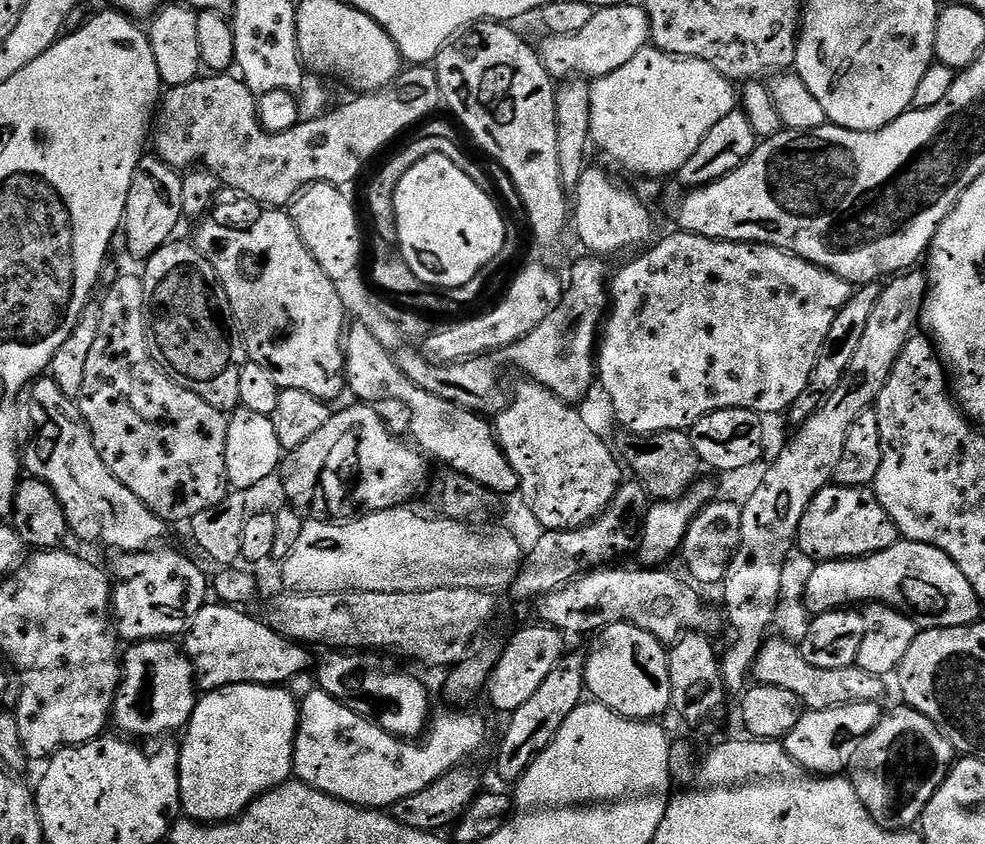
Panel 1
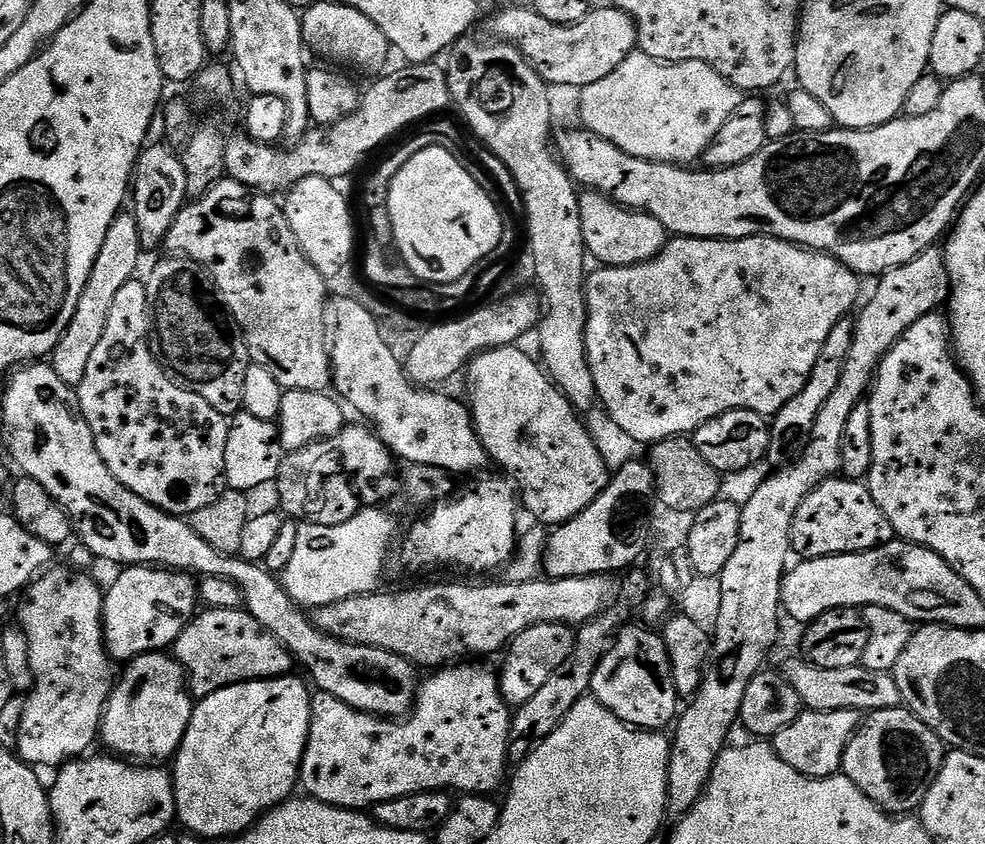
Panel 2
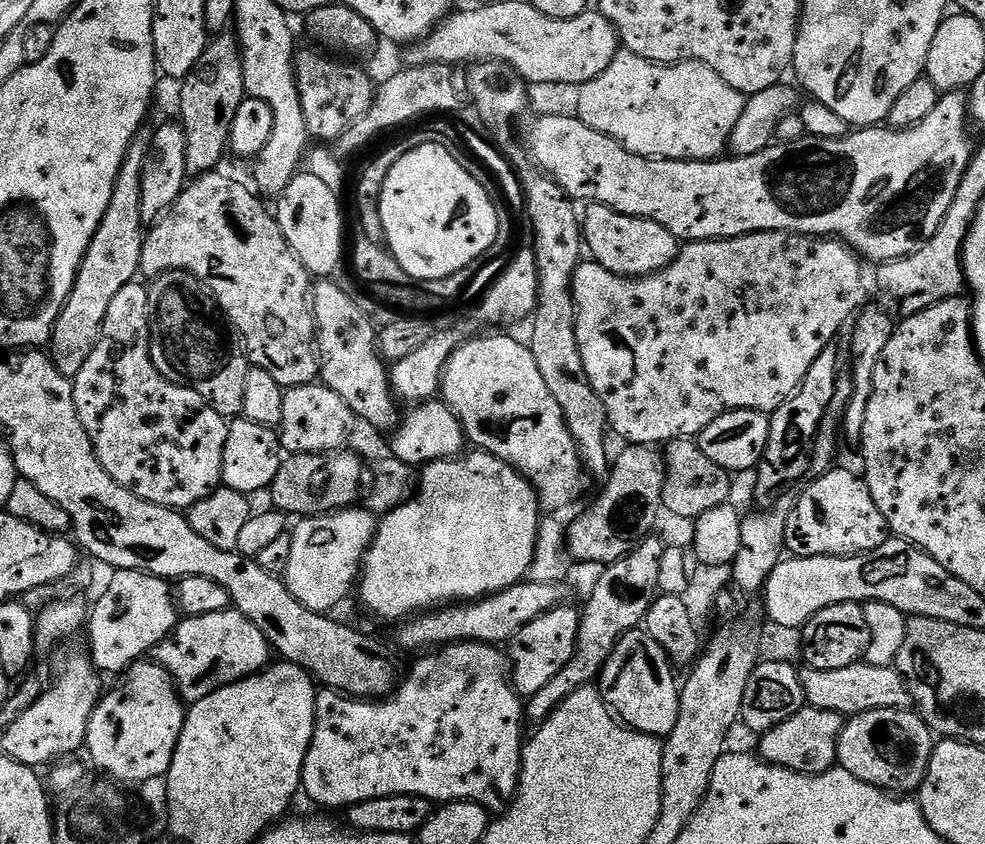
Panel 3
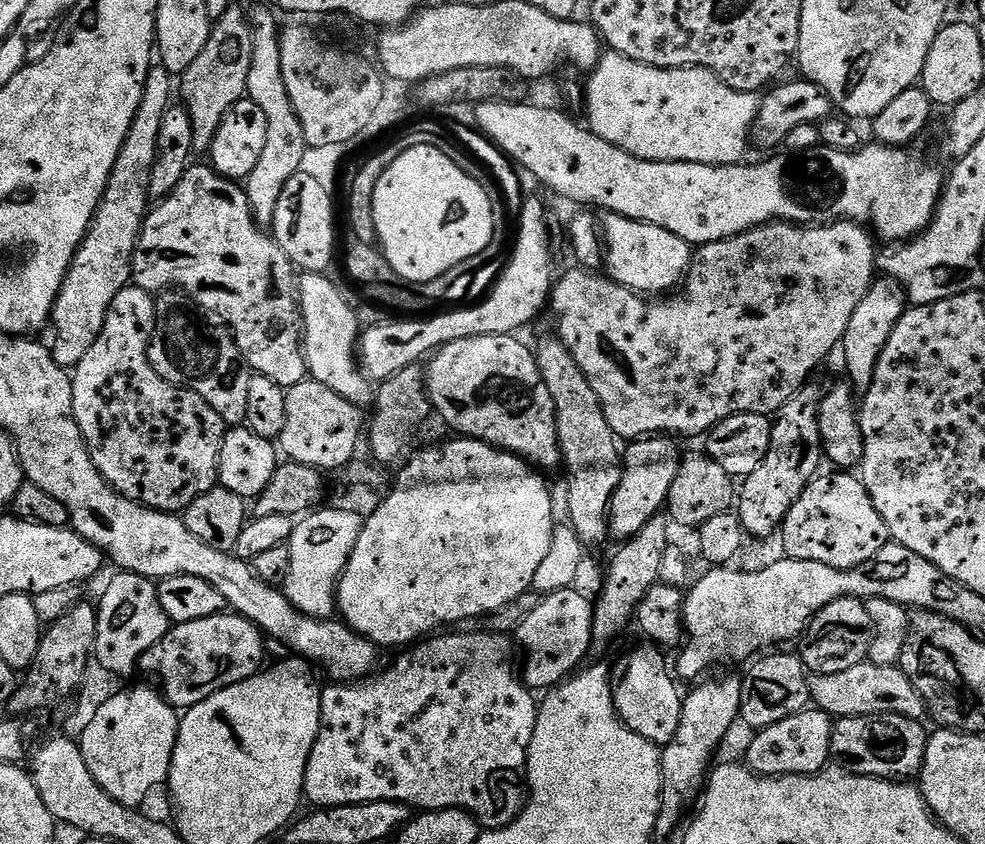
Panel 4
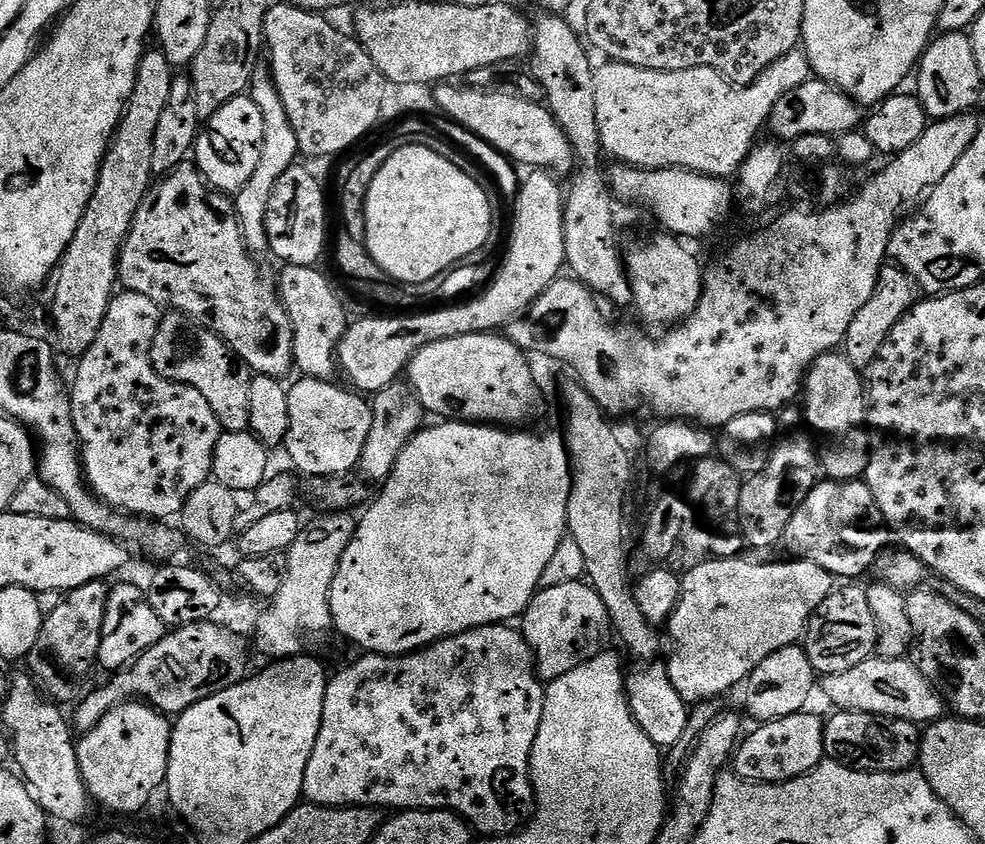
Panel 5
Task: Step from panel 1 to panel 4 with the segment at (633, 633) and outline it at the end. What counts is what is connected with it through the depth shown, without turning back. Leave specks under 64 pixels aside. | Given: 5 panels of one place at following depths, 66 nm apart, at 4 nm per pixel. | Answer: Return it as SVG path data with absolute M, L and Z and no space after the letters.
M644 642L641 648L626 653L610 672L612 697L621 722L631 732L657 746L666 745L670 738L674 738L674 733L678 730L682 703L682 692L676 689L677 681L663 655L665 656L665 653L659 647Z

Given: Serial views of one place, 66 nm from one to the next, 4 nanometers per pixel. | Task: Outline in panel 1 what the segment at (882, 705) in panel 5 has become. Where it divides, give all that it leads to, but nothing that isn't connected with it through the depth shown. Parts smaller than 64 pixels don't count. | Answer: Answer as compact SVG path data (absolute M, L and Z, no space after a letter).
M765 639L764 645L760 647L758 658L752 664L755 683L782 686L782 690L790 690L790 694L798 694L800 703L805 709L814 712L858 702L874 704L883 701L885 677L866 674L866 670L855 666L842 670L822 670L822 666L810 666L810 662L806 662L799 647L791 640L772 639Z

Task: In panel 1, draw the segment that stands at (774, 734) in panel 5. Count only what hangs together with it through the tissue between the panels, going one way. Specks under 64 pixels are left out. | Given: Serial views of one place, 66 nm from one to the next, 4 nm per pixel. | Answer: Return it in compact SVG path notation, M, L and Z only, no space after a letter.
M858 702L846 706L834 706L830 710L817 712L805 711L804 717L790 730L782 743L788 757L800 765L805 772L819 774L825 778L835 777L845 771L848 759L852 756L852 748L856 741L861 740L874 726L878 726L882 715L879 703Z

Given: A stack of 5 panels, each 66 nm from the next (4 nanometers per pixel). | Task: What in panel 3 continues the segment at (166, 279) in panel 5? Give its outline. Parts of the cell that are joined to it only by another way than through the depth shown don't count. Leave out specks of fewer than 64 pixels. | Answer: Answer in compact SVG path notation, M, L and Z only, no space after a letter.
M215 171L207 172L204 175L195 177L180 193L176 199L176 204L171 208L161 220L156 221L154 227L145 235L144 245L142 246L142 262L140 272L148 275L148 278L155 278L164 272L179 270L188 272L195 280L199 280L208 289L215 307L226 317L229 325L238 333L239 339L243 340L244 347L248 349L249 361L255 367L266 370L274 382L278 382L280 387L287 390L297 388L303 384L311 384L320 374L320 357L318 355L318 345L316 342L316 317L312 315L312 301L310 299L310 274L302 266L302 262L290 250L286 238L282 234L280 224L271 211L264 209L265 201L251 187L247 188L244 184L239 184L236 180L231 180L228 176L218 176Z

